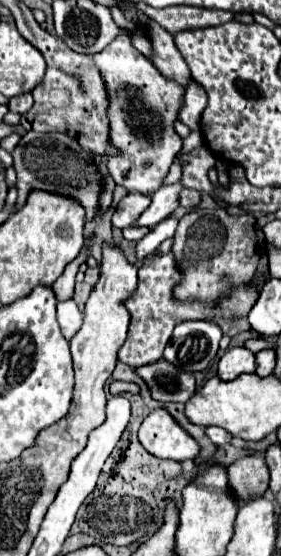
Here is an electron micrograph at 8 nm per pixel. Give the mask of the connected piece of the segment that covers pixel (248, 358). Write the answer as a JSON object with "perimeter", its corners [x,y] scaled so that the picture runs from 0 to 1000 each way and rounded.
{"perimeter":[[[872,624],[808,628],[808,635],[779,646],[779,682],[822,685],[858,671],[907,671],[907,638]]]}

